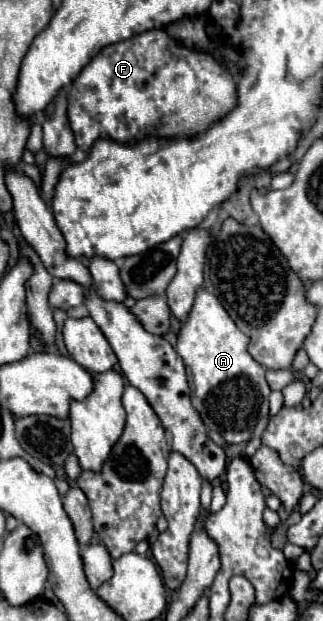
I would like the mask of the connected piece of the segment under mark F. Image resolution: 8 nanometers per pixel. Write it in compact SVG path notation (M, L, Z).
M152 29L130 37L128 41L104 47L74 79L66 97L68 121L74 131L76 145L88 153L100 137L112 137L114 141L138 141L146 135L180 137L200 133L200 129L206 129L212 121L216 121L216 117L224 117L224 113L236 105L236 83L230 71L224 69L210 53L188 49L176 43L164 29Z

